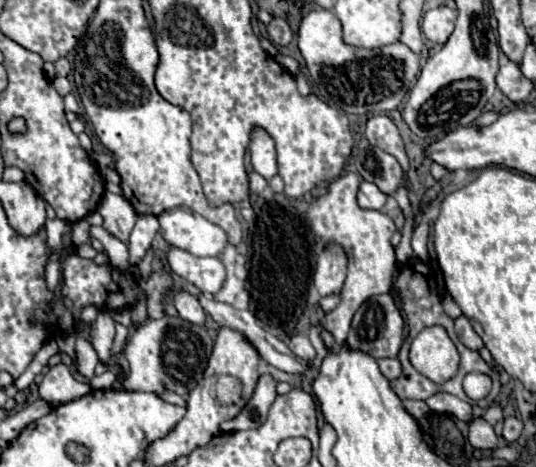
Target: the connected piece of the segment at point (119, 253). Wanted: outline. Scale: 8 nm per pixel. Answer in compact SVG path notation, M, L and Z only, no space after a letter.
M90 227L90 235L102 241L102 245L108 251L108 258L111 265L122 271L128 271L130 269L130 263L126 261L128 259L128 247L126 245L122 245L116 237L112 237L102 227Z

